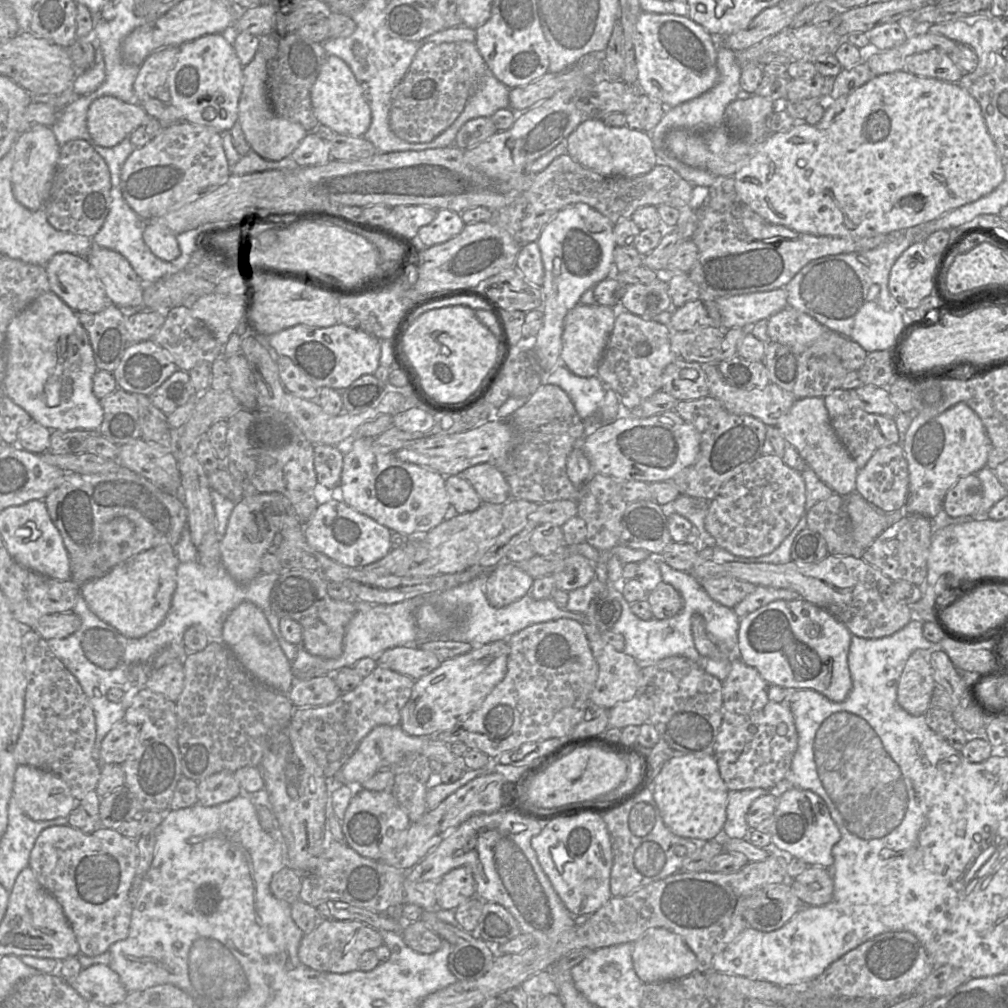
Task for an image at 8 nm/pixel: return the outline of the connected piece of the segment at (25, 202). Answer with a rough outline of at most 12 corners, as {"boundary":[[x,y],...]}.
{"boundary":[[48,126],[14,142],[12,192],[25,208],[47,202],[60,146]]}

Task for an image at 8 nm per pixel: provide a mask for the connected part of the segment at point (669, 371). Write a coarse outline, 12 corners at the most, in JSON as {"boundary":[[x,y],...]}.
{"boundary":[[680,358],[661,390],[678,401],[709,395],[702,365]]}

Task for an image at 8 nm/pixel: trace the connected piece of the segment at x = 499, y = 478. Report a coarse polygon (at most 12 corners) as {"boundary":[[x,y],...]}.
{"boundary":[[494,463],[462,472],[483,503],[511,499],[504,474]]}

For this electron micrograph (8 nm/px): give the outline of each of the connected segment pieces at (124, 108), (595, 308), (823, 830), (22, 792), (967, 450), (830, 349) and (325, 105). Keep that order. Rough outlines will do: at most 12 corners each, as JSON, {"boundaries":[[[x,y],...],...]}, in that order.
{"boundaries":[[[102,96],[87,129],[109,148],[151,117],[139,103]],[[580,303],[564,320],[560,363],[596,376],[618,307]],[[788,788],[770,820],[772,843],[831,868],[841,833],[825,801]],[[18,765],[12,798],[34,821],[77,801],[58,775]],[[960,402],[914,412],[905,515],[934,520],[986,466],[991,441]],[[786,306],[768,319],[771,341],[807,357],[834,354],[858,371],[868,354],[855,341]],[[327,56],[312,87],[319,123],[361,137],[371,109],[347,63]]]}

